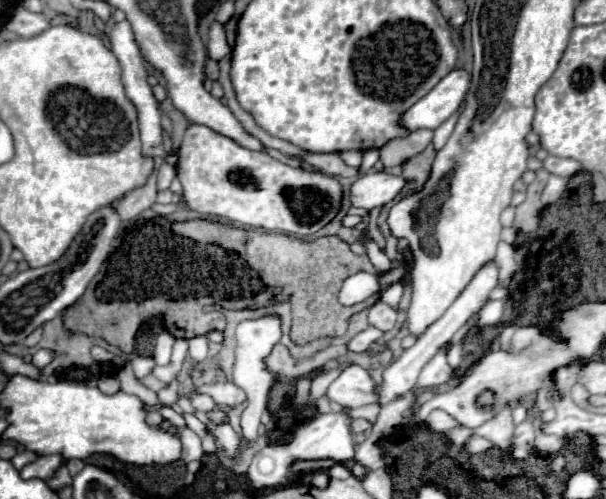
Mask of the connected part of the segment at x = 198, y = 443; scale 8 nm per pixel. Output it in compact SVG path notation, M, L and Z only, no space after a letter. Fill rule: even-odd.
M174 428L182 436L182 460L184 462L194 462L202 460L204 450L202 450L202 440L198 434L194 434L190 428Z

